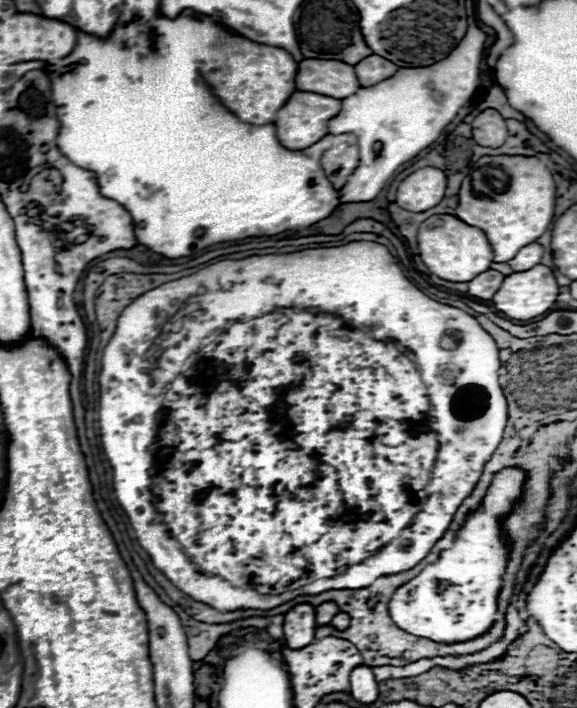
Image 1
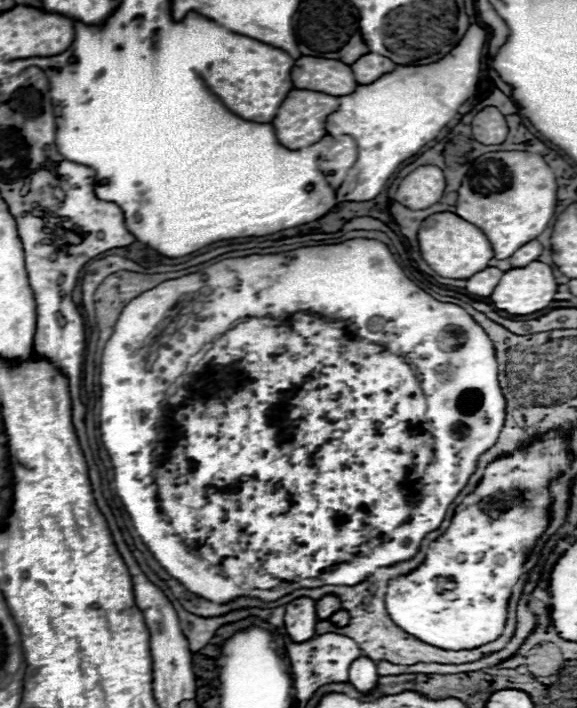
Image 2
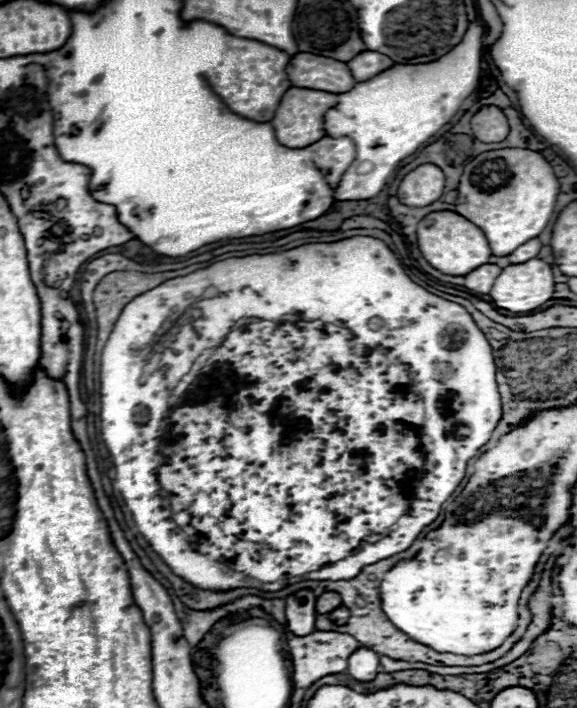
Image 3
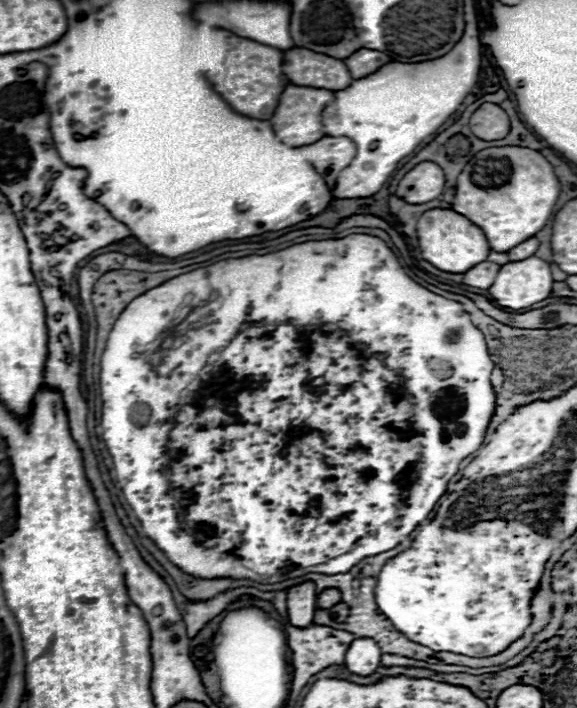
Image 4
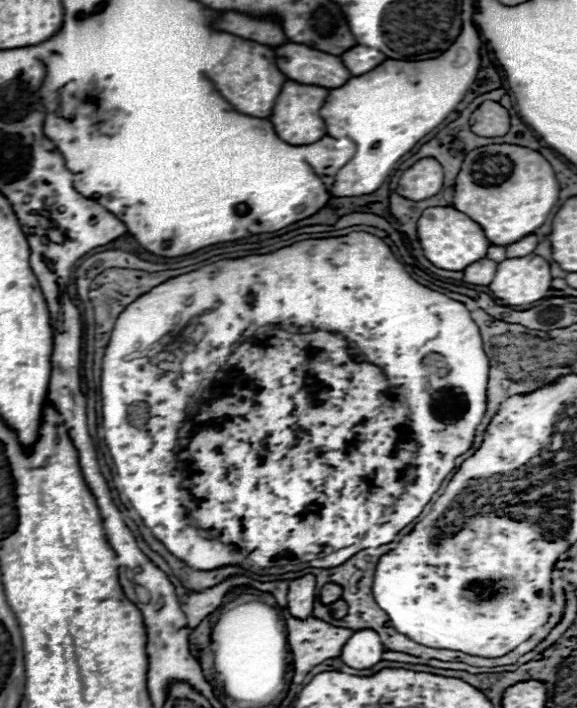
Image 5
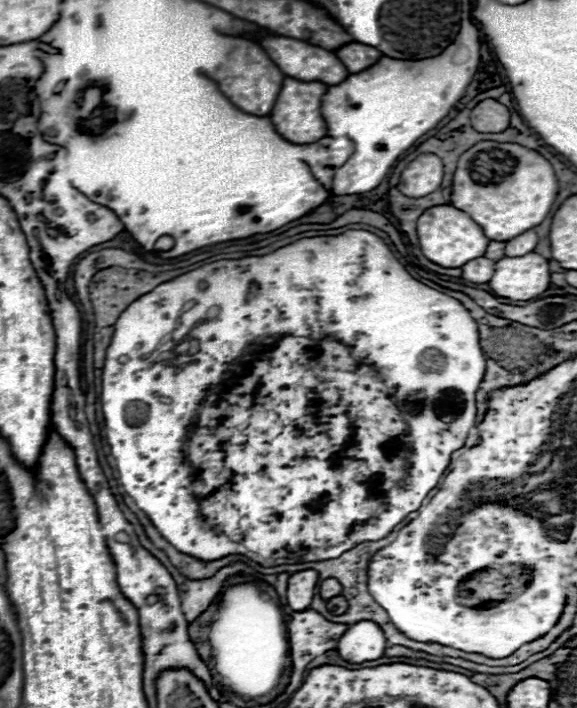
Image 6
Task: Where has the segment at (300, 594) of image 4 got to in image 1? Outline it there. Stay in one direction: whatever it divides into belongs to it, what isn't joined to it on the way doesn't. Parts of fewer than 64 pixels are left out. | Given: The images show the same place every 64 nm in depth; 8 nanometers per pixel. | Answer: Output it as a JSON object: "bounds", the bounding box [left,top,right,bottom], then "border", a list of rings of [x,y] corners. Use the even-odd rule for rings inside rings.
{"bounds":[284,604,316,648],"border":[[[296,604],[284,614],[284,638],[290,648],[304,648],[314,640],[316,610],[310,604]]]}

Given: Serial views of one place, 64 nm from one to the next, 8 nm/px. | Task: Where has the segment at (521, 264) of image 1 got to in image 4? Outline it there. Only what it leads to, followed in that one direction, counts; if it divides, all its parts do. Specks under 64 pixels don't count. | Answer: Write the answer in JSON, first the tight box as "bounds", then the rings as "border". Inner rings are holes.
{"bounds":[508,238,540,262],"border":[[[536,238],[526,240],[524,244],[518,244],[516,248],[512,248],[512,252],[508,252],[508,258],[510,258],[512,262],[516,262],[516,260],[524,260],[524,258],[530,258],[530,256],[536,254],[538,246],[540,246],[540,242],[538,242]]]}

